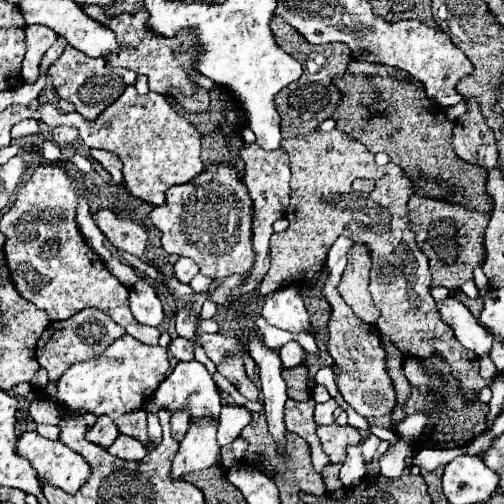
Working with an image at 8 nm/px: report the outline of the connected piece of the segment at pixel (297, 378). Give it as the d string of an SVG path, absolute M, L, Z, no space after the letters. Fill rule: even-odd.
M299 364L291 370L283 370L283 380L287 384L287 396L293 400L309 400L309 386L307 386L307 366Z

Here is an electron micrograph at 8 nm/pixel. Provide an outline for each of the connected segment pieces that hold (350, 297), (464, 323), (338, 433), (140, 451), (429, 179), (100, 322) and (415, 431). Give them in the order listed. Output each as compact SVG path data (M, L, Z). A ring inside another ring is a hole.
M355 244L347 254L347 268L343 272L339 294L343 300L353 306L353 312L367 324L375 324L379 314L377 306L373 306L371 294L369 294L369 272L371 272L371 258L369 248Z
M453 296L445 302L437 302L443 322L447 322L453 330L457 340L467 348L473 350L477 356L489 354L493 346L493 336L485 334L485 328L477 322L477 318Z
M329 424L329 426L319 426L317 436L321 438L323 450L329 454L333 464L343 464L347 458L347 448L353 444L361 444L361 434L357 428L345 424Z
M119 434L117 440L107 448L107 452L125 460L141 460L147 454L147 448L137 438Z
M345 74L343 78L335 78L335 84L343 92L343 100L333 114L333 120L337 122L339 130L345 130L349 136L357 138L359 142L365 142L371 152L387 152L391 162L401 166L415 182L415 192L431 198L441 198L453 204L463 204L473 210L491 210L491 194L487 192L487 170L477 164L467 164L461 160L451 146L451 130L453 122L447 120L445 110L437 106L435 102L429 102L429 96L425 94L421 84L415 82L403 82L387 76L355 76L355 74ZM373 94L379 94L381 100L375 102Z
M85 308L67 320L51 322L37 342L35 358L37 358L39 366L47 370L49 382L57 384L57 378L61 378L61 374L69 366L73 366L75 362L83 362L83 360L101 356L109 348L109 344L115 342L117 338L121 338L123 334L125 334L125 328L119 326L117 322L113 322L111 316L107 316L105 312L95 310L95 308Z
M417 413L407 416L404 421L397 426L399 437L409 442L418 440L426 426L427 420L428 416L425 413Z

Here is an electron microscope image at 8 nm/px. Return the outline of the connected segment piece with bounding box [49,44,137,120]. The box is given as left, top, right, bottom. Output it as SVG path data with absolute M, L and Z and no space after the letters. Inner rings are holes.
M69 44L61 54L61 58L49 68L49 76L53 80L59 98L71 102L75 106L75 112L79 112L87 120L99 116L109 104L113 104L123 94L125 86L135 84L137 80L137 74L133 74L133 70L115 68L105 58L89 58L79 50L73 50L73 46Z

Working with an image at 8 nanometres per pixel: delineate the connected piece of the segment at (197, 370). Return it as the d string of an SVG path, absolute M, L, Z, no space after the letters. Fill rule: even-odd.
M191 360L191 362L177 362L175 370L161 382L161 386L157 388L157 392L149 398L149 402L145 402L145 410L147 412L157 412L159 408L167 406L169 410L177 410L177 408L187 408L193 418L201 418L201 416L213 416L215 420L219 418L219 410L221 410L221 396L219 396L219 388L213 382L211 374L207 372L205 364Z

